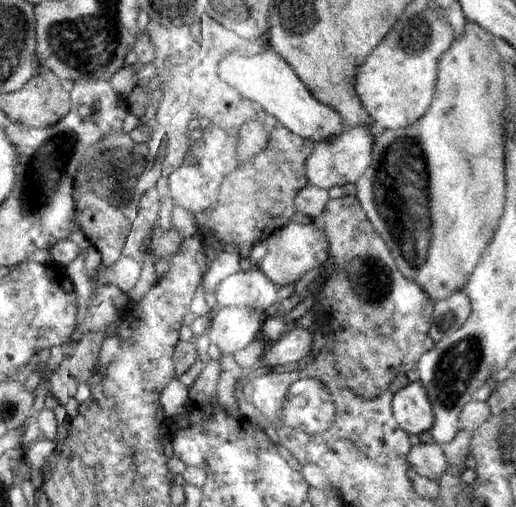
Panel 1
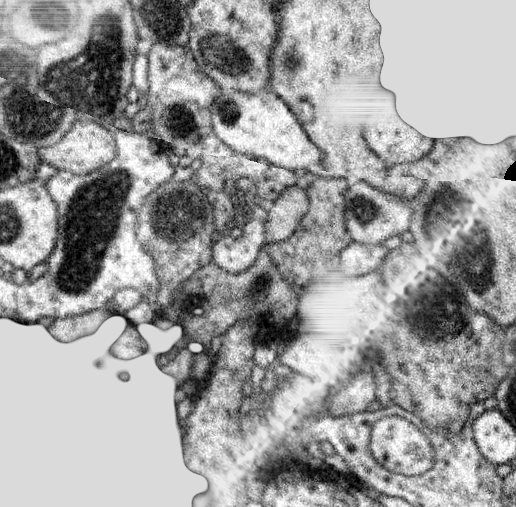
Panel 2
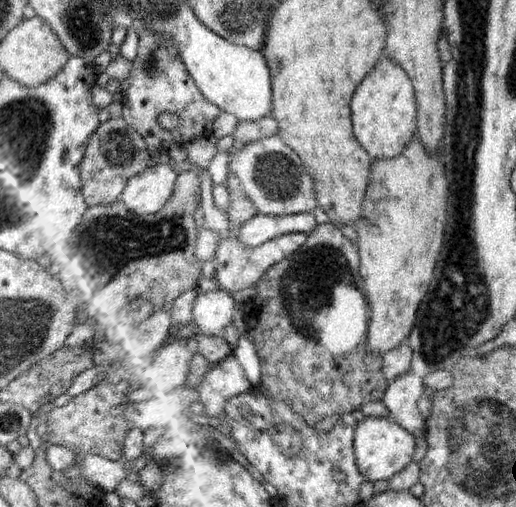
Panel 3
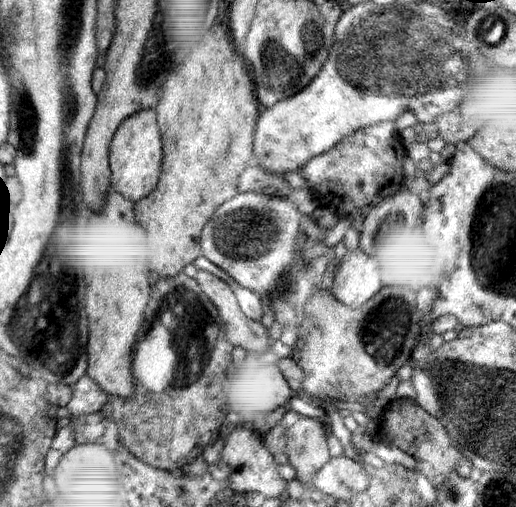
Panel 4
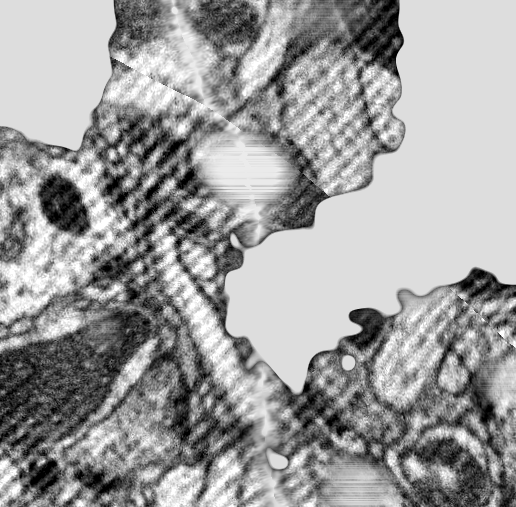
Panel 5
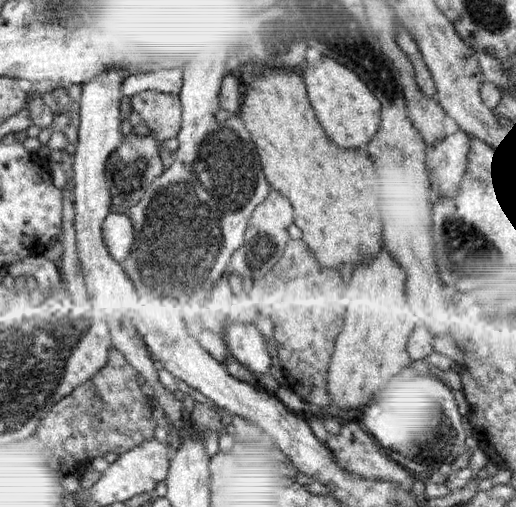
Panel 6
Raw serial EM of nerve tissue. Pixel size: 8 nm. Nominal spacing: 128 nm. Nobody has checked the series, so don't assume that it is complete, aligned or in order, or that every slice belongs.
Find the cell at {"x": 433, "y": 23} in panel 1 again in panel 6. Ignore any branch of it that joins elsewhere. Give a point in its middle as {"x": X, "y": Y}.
{"x": 349, "y": 113}

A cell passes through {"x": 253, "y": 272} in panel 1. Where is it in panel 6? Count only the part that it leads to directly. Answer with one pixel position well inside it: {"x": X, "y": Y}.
{"x": 247, "y": 345}

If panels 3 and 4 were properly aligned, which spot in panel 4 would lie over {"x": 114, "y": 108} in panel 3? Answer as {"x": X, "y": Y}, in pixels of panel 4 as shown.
{"x": 413, "y": 180}

